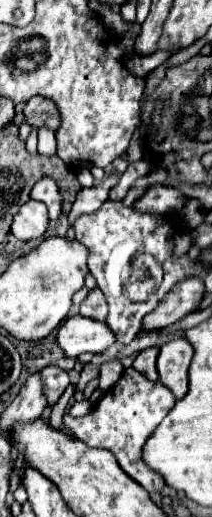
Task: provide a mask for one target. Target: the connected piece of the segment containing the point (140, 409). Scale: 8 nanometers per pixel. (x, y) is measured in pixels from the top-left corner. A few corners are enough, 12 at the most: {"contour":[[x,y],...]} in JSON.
{"contour":[[129,367],[85,417],[63,421],[151,493],[143,445],[175,395]]}

